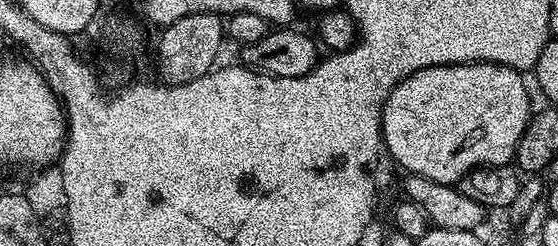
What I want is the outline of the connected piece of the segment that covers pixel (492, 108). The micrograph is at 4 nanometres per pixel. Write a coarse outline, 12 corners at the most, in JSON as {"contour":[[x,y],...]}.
{"contour":[[497,62],[403,78],[380,116],[408,174],[506,166],[525,75]]}

